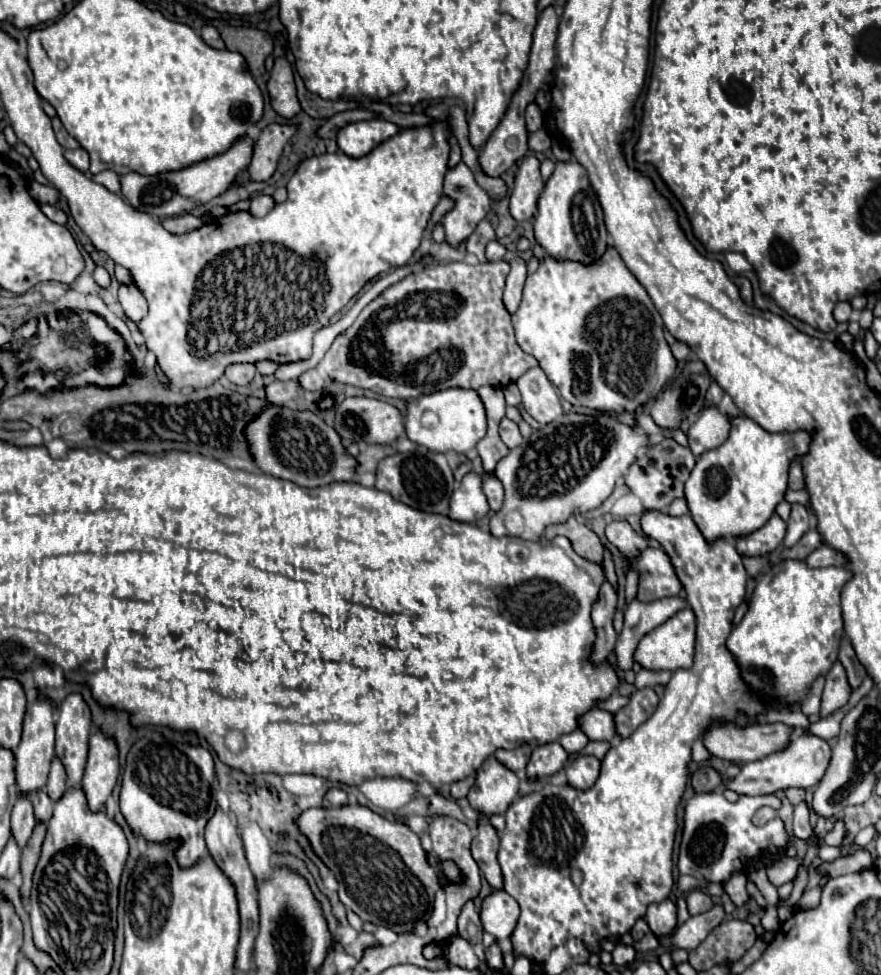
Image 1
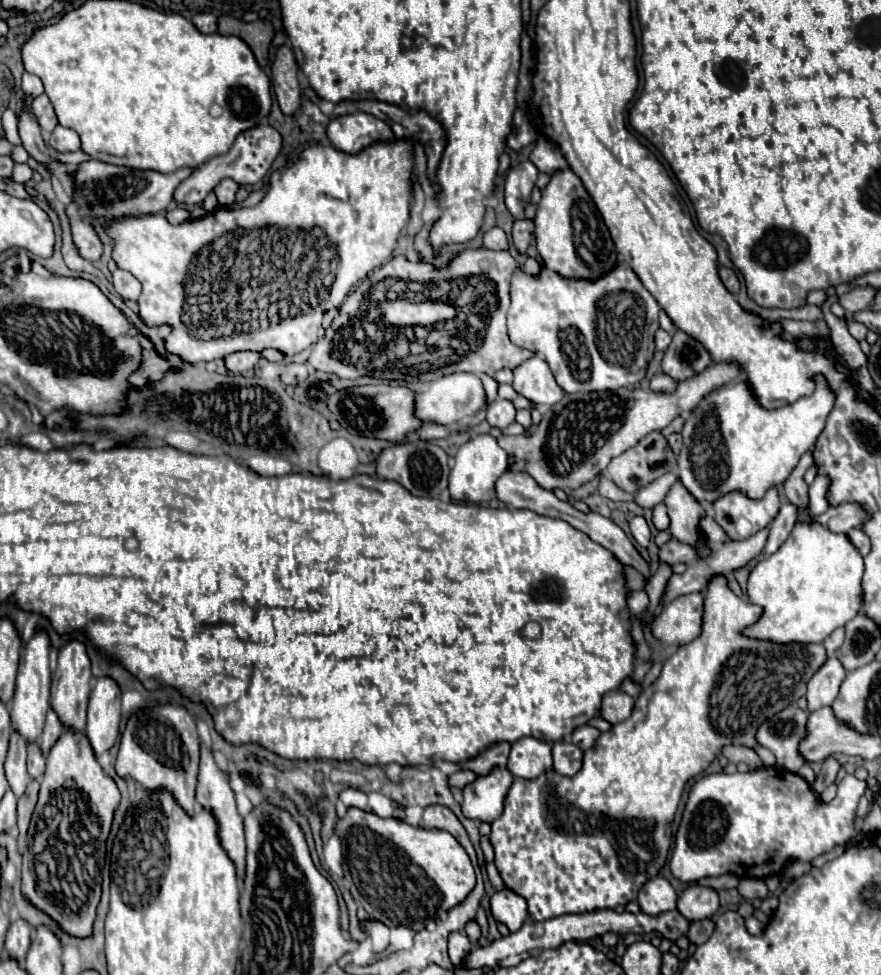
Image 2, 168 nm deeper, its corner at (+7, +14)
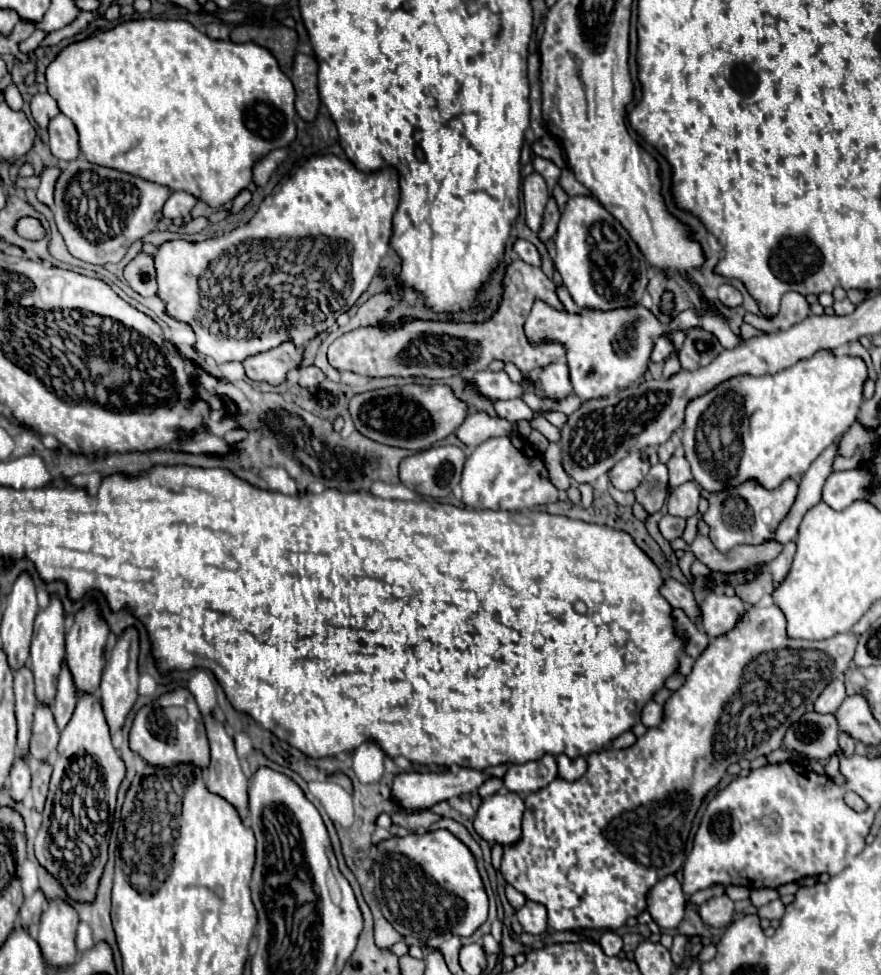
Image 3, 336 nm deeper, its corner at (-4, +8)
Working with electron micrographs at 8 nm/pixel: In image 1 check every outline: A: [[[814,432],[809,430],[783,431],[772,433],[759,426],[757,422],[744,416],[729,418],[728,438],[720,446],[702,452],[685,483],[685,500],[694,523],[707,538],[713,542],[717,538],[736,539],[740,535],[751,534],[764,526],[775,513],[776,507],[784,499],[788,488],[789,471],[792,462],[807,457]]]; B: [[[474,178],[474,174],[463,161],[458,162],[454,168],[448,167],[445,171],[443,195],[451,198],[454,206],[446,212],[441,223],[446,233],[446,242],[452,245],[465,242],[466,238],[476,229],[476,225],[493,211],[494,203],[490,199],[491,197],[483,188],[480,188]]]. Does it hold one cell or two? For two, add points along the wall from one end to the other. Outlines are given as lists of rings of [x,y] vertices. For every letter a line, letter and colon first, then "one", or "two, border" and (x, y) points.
A: one
B: one

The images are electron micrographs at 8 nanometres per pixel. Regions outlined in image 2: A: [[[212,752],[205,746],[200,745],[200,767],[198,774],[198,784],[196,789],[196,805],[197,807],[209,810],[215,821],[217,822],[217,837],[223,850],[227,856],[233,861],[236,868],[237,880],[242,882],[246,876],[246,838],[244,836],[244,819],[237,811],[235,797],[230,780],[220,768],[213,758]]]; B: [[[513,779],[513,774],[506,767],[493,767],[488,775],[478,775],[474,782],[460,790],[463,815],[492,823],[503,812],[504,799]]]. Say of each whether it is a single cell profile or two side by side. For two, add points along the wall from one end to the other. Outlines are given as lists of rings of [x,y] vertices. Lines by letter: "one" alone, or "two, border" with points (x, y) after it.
A: one
B: one

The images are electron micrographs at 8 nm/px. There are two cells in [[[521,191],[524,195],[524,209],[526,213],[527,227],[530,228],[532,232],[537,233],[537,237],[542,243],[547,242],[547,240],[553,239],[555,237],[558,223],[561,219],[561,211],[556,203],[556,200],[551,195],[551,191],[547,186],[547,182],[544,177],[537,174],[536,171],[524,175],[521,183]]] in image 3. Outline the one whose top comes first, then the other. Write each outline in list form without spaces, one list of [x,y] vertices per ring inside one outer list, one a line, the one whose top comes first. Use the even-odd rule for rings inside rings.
[[[536,171],[524,175],[521,191],[524,195],[525,224],[532,232],[537,233],[542,227],[548,199],[552,196],[551,191],[544,177]]]
[[[549,197],[548,203],[544,212],[542,227],[539,232],[537,232],[537,237],[542,243],[547,242],[547,240],[553,239],[555,237],[558,223],[560,223],[561,211],[556,203],[554,197]]]

